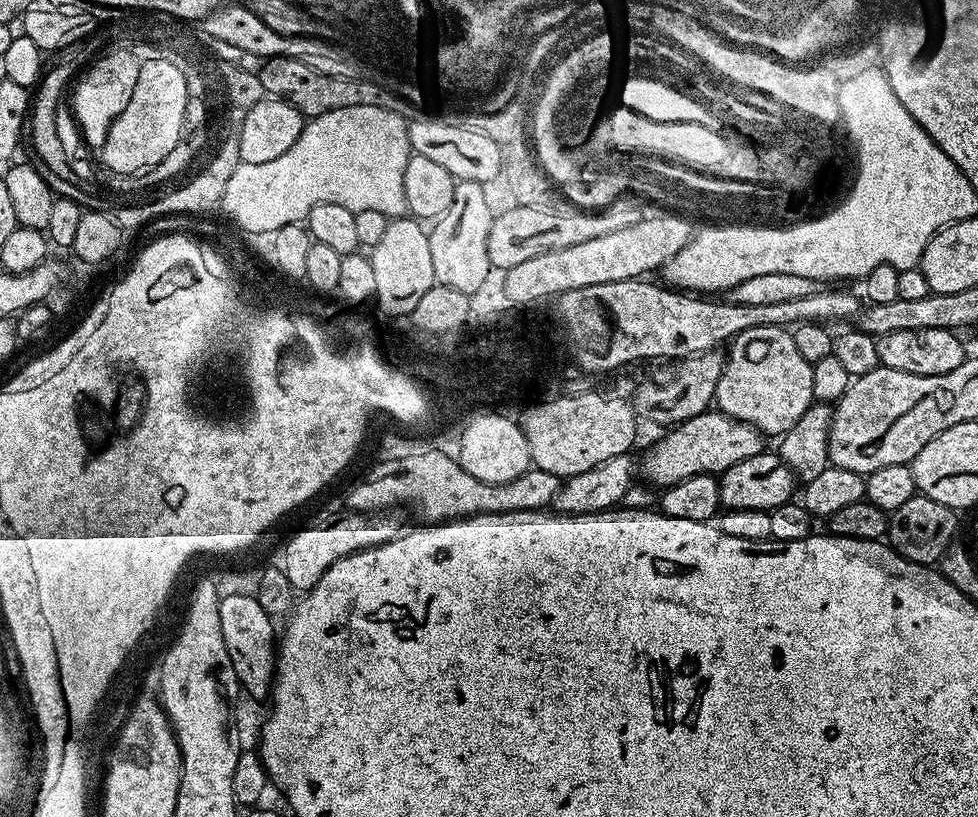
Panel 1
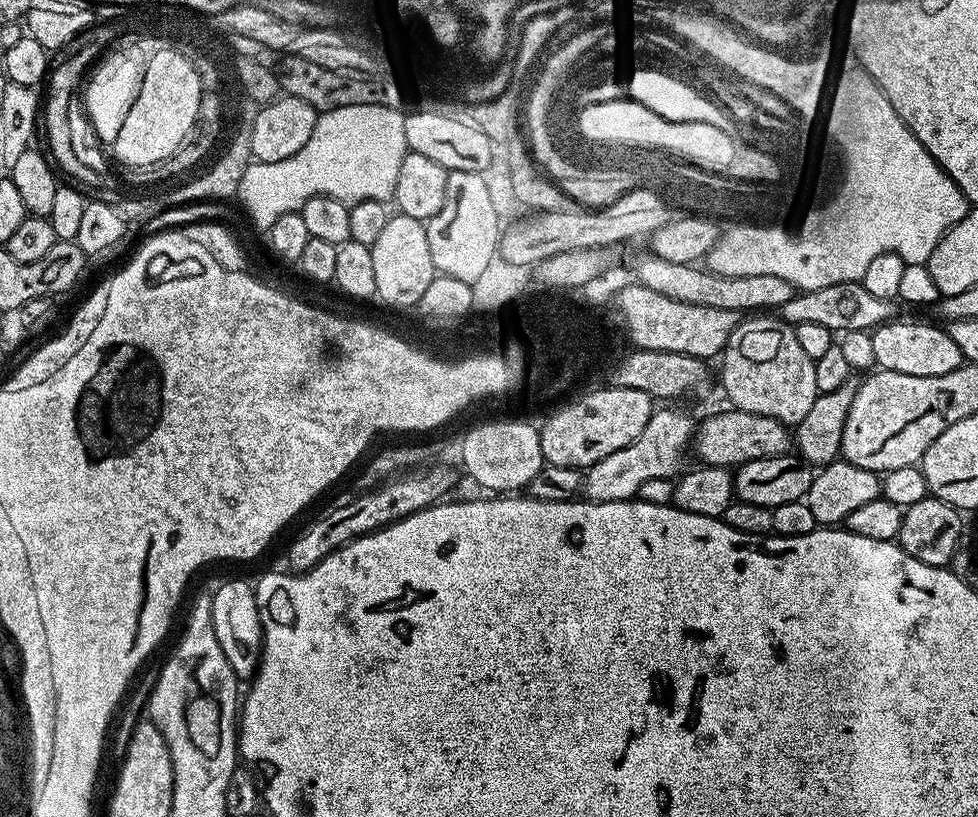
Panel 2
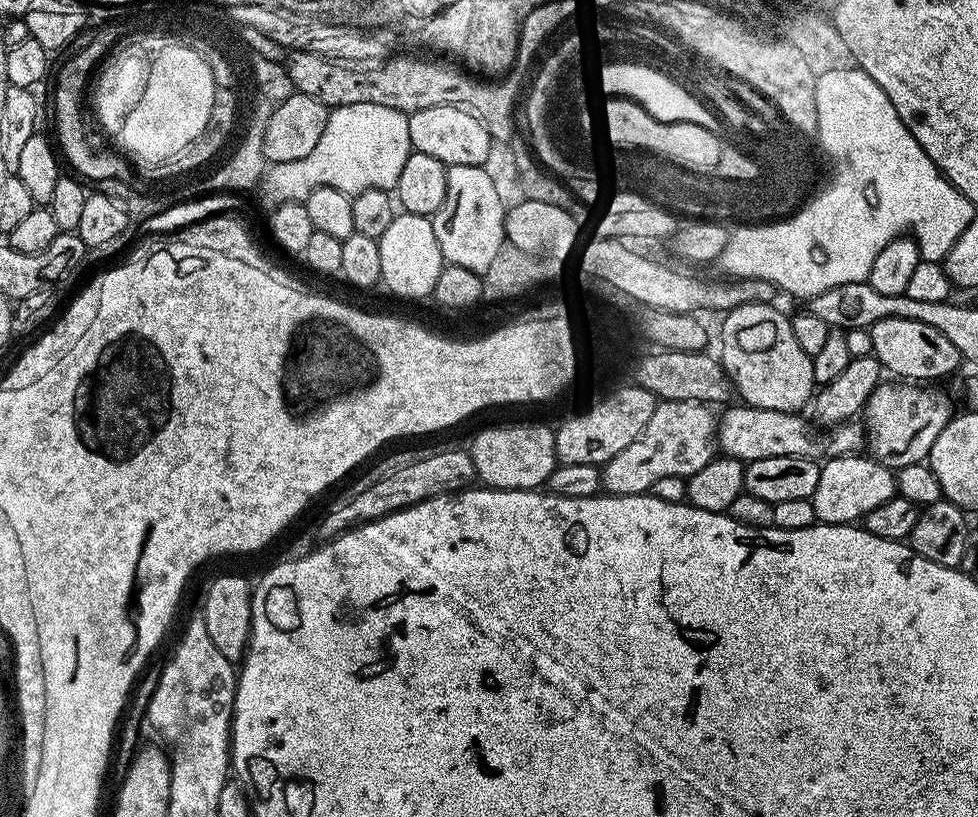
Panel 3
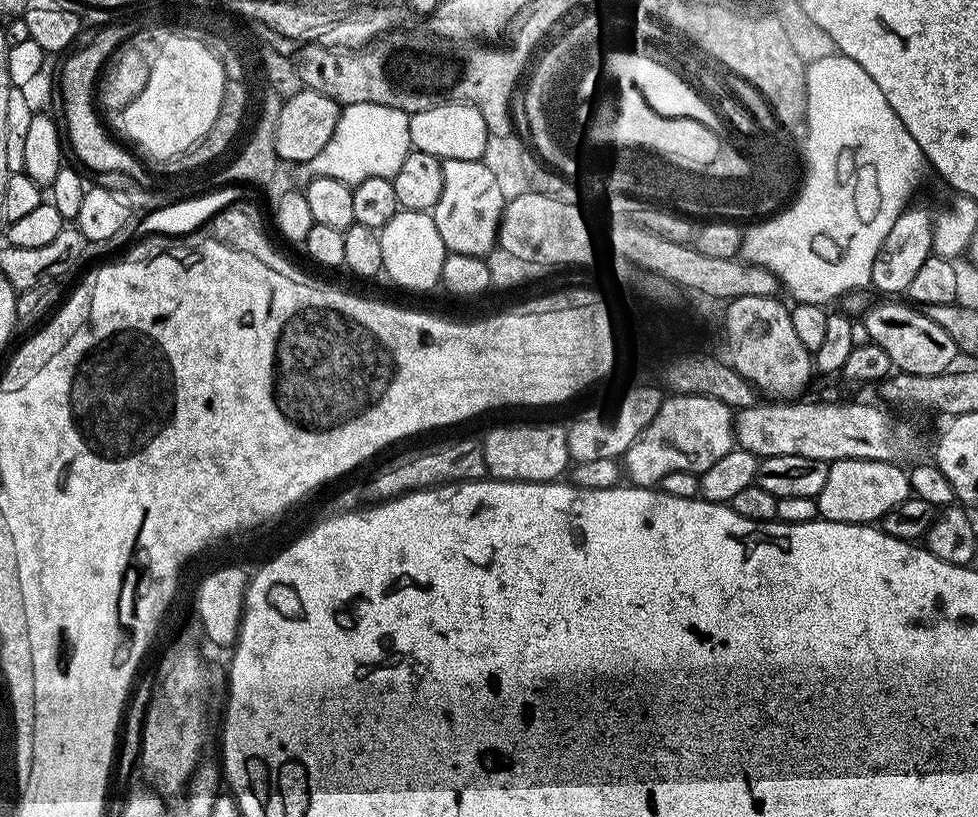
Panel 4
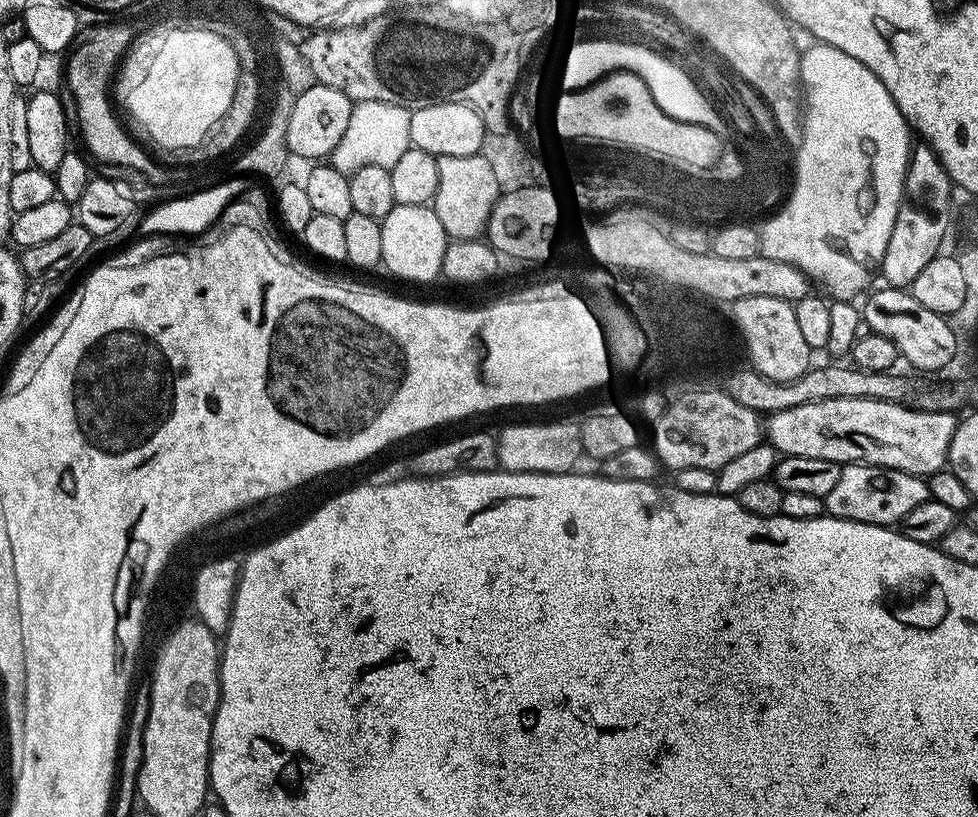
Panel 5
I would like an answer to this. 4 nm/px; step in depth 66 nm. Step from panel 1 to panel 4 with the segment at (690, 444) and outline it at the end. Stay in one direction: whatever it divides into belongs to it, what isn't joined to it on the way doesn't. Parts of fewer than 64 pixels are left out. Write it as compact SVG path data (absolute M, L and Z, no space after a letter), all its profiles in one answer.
M757 402L749 408L744 408L735 413L736 418L736 444L746 449L747 452L753 452L754 455L761 458L766 456L781 456L782 454L794 454L802 458L811 460L845 460L846 458L858 458L859 460L888 460L892 464L903 465L904 460L912 462L917 459L920 452L920 436L908 424L902 424L898 420L891 420L880 408L875 408L872 404L796 404L800 402Z

